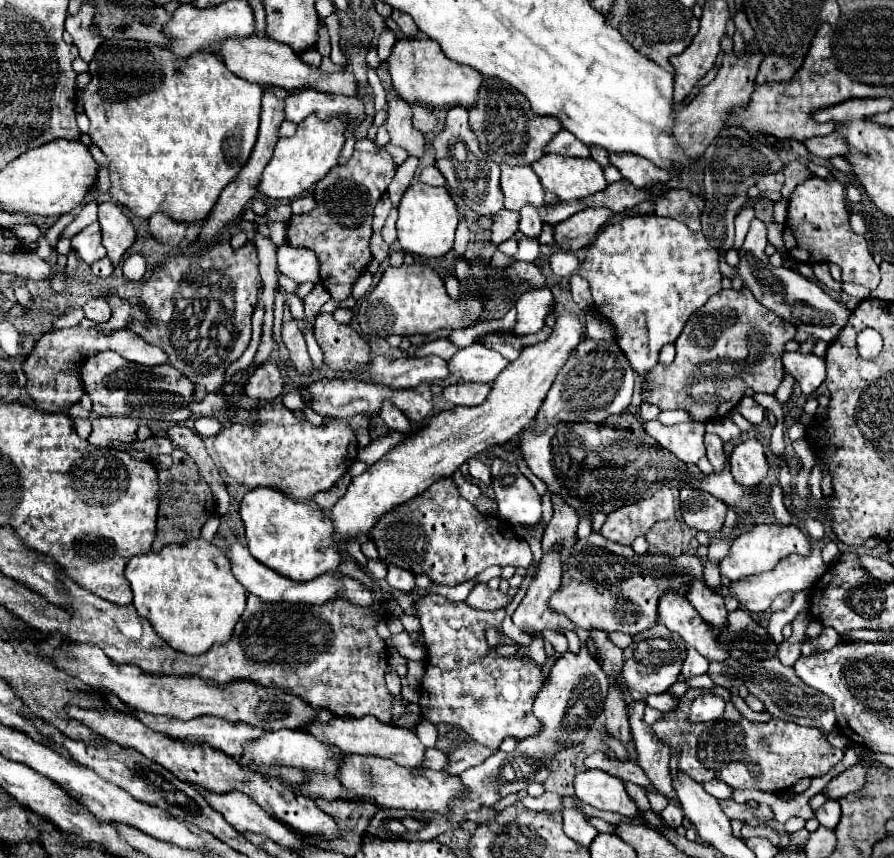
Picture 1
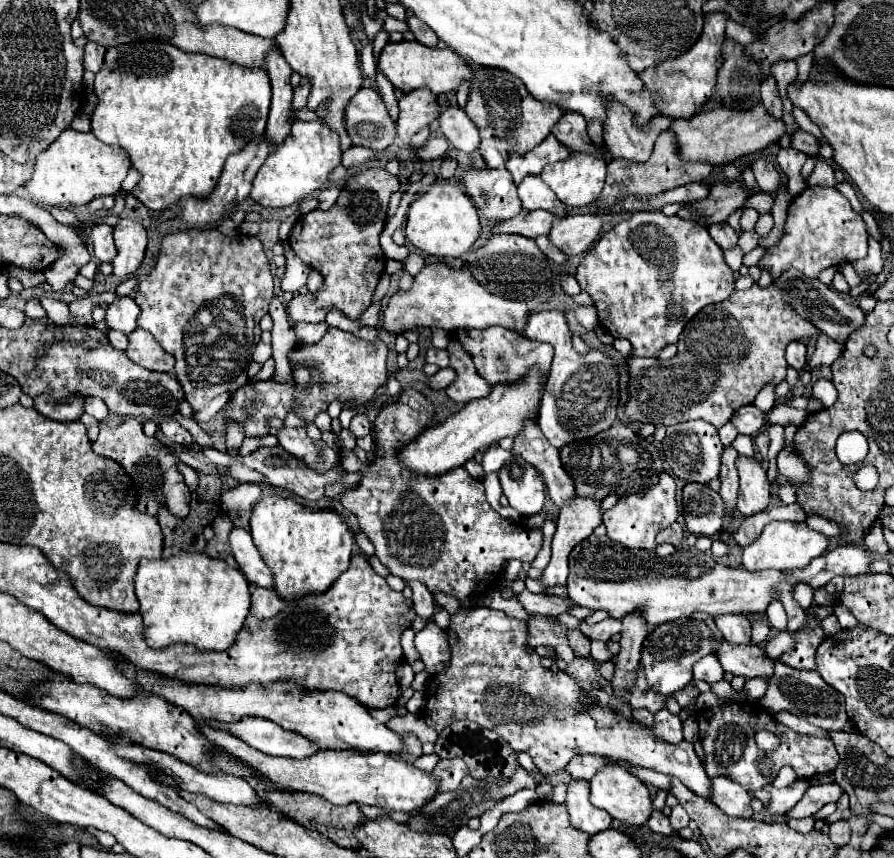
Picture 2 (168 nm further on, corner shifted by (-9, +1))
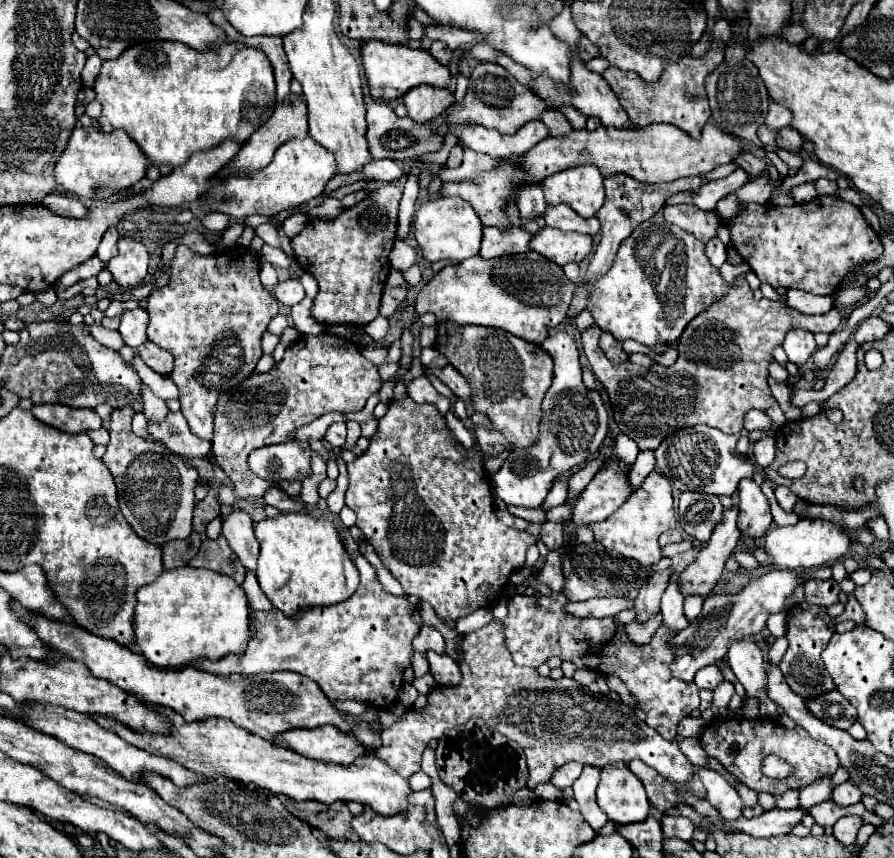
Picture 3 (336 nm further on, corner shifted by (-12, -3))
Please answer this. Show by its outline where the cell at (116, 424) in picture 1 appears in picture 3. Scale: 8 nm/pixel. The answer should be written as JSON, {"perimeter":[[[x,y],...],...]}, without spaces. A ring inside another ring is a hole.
{"perimeter":[[[118,407],[108,419],[110,443],[102,461],[110,469],[118,487],[118,505],[128,525],[152,545],[166,545],[174,539],[186,539],[192,533],[192,511],[196,505],[194,487],[198,483],[198,471],[180,455],[168,451],[151,436],[145,439],[132,433],[130,421],[134,407]]]}

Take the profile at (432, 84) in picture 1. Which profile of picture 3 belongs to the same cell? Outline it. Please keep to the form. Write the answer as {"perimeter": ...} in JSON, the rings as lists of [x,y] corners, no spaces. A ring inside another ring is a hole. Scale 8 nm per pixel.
{"perimeter":[[[366,41],[362,45],[360,57],[364,63],[370,95],[376,101],[394,101],[420,83],[434,87],[448,87],[450,81],[448,67],[438,65],[438,61],[434,61],[434,57],[422,49],[410,49],[406,45],[388,45],[382,41]]]}

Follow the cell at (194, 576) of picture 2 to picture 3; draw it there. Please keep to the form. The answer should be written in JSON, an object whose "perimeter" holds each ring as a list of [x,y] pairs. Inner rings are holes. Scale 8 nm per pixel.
{"perimeter":[[[186,565],[172,571],[164,571],[158,577],[158,581],[138,589],[136,595],[138,595],[138,605],[134,613],[136,647],[156,667],[184,667],[196,659],[218,661],[228,653],[240,653],[242,649],[246,649],[246,643],[250,639],[248,599],[244,595],[244,589],[226,575]]]}

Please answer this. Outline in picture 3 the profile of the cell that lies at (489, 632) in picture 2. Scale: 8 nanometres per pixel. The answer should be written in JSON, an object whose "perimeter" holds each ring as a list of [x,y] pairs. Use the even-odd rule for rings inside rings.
{"perimeter":[[[498,619],[466,635],[462,639],[462,651],[462,683],[456,687],[434,687],[420,713],[418,709],[408,709],[400,721],[380,733],[382,745],[376,749],[376,757],[390,765],[400,777],[408,779],[420,771],[422,751],[428,743],[440,739],[448,729],[466,723],[470,717],[486,717],[492,729],[498,729],[524,749],[528,789],[550,781],[554,769],[570,761],[604,767],[616,761],[630,763],[632,759],[640,759],[670,781],[684,783],[692,777],[694,765],[678,749],[678,743],[662,739],[636,717],[632,707],[608,695],[592,693],[574,679],[566,677],[554,681],[540,677],[536,669],[516,665],[502,641],[502,625],[498,625]]]}

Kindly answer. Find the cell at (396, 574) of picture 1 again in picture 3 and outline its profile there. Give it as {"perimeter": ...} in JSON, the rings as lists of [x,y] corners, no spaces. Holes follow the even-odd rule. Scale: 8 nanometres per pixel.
{"perimeter":[[[428,625],[422,627],[422,631],[414,637],[412,645],[414,645],[414,651],[418,651],[418,653],[422,653],[422,655],[426,655],[428,651],[444,653],[444,637],[442,637],[438,631],[430,629]]]}

